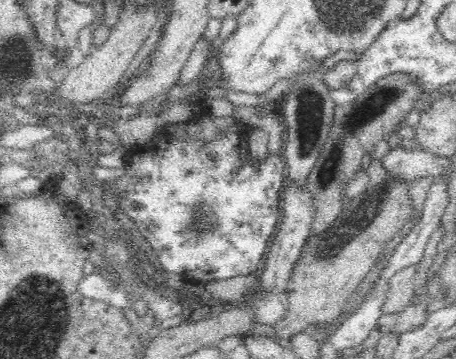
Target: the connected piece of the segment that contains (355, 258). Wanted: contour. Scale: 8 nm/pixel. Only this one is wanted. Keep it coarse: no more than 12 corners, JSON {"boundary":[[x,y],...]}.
{"boundary":[[374,158],[366,190],[307,238],[273,326],[339,318],[411,218],[411,182]]}

